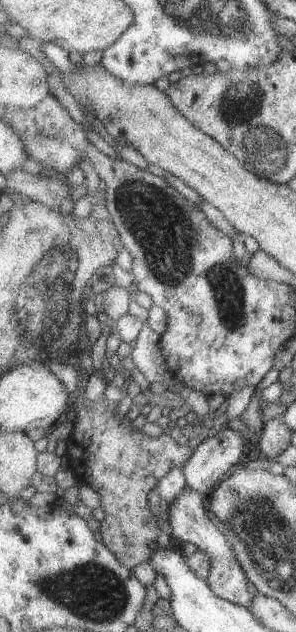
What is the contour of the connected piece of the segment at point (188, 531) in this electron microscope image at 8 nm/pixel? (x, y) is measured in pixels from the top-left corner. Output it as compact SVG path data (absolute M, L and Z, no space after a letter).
M186 487L182 491L182 495L170 507L168 521L172 528L172 537L180 542L194 543L200 547L200 551L206 551L212 559L212 569L210 569L210 577L207 581L214 593L217 593L225 600L248 608L250 603L254 601L254 595L257 595L257 592L250 589L249 577L235 554L232 543L226 536L222 526L215 520L215 515L210 512L210 509L206 509L204 505L206 505L204 496L198 491L194 491L194 489Z

